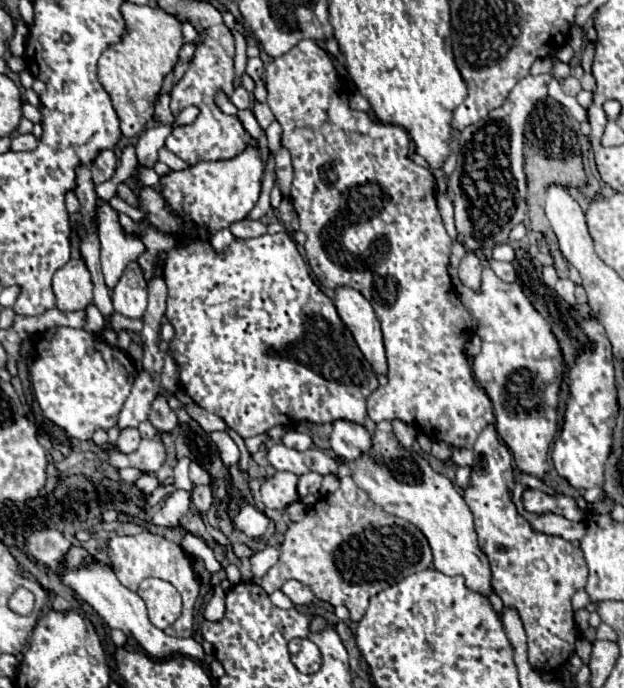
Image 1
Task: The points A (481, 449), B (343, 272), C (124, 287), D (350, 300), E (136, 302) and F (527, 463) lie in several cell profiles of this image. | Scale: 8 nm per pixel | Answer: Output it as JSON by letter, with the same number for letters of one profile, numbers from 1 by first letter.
{"A":1,"B":2,"C":3,"D":4,"E":3,"F":5}

